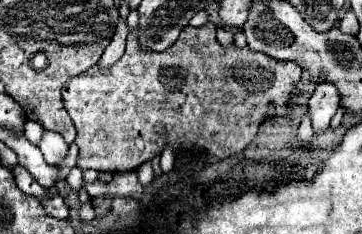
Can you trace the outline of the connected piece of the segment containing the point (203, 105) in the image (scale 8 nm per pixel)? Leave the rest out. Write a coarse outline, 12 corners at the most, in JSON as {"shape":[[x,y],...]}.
{"shape":[[212,22],[62,90],[78,168],[240,154],[300,64]]}

